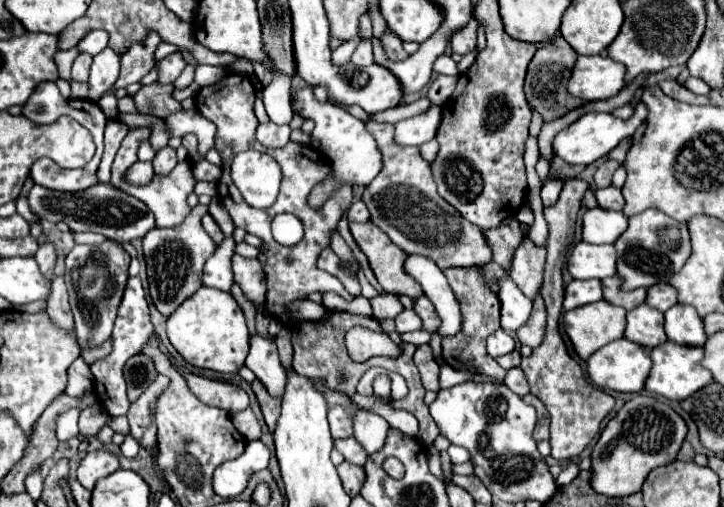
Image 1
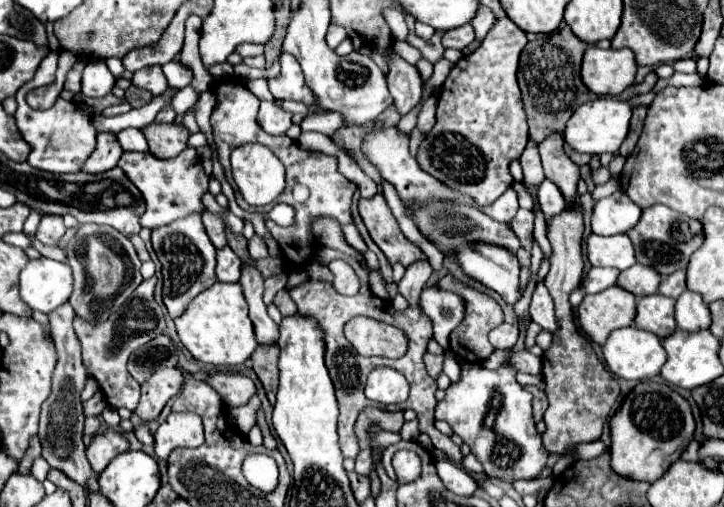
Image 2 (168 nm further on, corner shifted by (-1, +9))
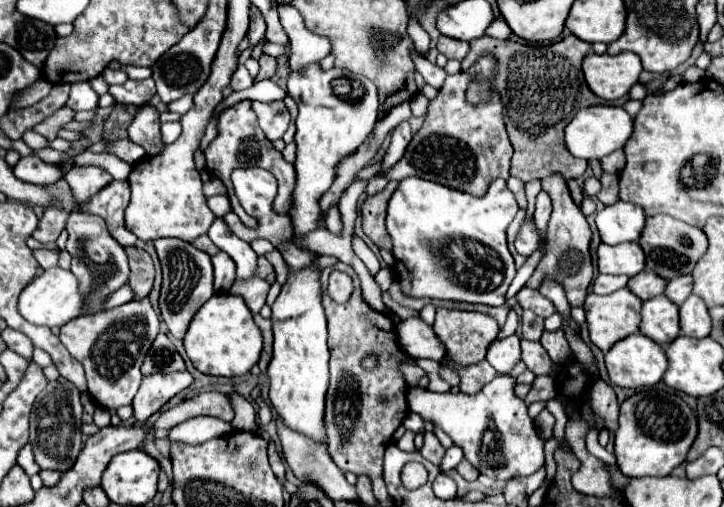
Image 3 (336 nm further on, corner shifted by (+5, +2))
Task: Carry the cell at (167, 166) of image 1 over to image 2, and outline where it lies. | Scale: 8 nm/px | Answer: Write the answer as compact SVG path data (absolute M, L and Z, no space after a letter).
M152 122L152 124L144 126L142 132L148 140L150 152L154 156L160 156L160 158L178 156L178 152L182 152L186 148L186 142L190 136L190 130L186 126L180 126L174 122L172 124Z

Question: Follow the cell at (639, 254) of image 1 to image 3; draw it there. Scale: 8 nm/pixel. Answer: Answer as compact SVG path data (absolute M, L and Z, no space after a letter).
M668 215L646 217L646 225L644 225L644 231L642 231L638 243L646 255L646 267L644 269L658 273L666 281L692 273L696 261L704 255L704 251L708 247L706 235L702 229L696 229L688 223L676 221L674 217L668 217Z

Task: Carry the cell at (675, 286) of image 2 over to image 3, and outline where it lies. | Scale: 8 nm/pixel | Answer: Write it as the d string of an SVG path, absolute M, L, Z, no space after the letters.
M682 275L682 277L668 281L666 291L664 291L664 295L676 305L684 303L690 293L692 293L692 275Z

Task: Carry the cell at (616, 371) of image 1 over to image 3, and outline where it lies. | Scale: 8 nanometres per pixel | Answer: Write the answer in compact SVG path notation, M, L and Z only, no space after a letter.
M634 333L630 337L614 343L612 349L606 353L604 361L606 361L610 381L618 387L632 387L632 389L656 385L662 379L664 371L668 369L668 361L666 361L666 353L662 349L662 345L654 343L652 339L648 339L642 333Z

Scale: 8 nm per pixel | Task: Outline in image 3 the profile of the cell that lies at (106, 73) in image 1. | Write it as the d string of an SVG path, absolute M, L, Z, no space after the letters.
M88 81L82 83L72 83L72 91L70 91L70 99L68 99L68 107L72 107L74 111L88 111L88 109L96 109L100 101L100 95L90 87Z

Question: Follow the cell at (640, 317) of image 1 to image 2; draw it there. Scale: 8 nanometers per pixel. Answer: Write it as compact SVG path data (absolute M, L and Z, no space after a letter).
M662 294L640 298L634 326L638 326L640 330L648 330L660 338L670 336L676 330L674 304L676 304L674 298Z

